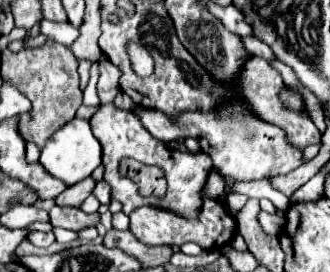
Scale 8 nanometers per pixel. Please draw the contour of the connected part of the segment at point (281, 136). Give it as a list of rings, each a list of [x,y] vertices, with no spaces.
[[[232,98],[228,104],[222,104],[212,114],[182,112],[174,120],[168,118],[162,110],[136,106],[134,112],[138,114],[142,126],[146,126],[146,130],[162,142],[194,136],[200,142],[202,152],[212,158],[214,166],[222,174],[236,180],[270,180],[278,174],[288,174],[304,162],[302,150],[286,142],[286,132],[278,126],[270,126],[270,122],[262,122],[240,98]]]

